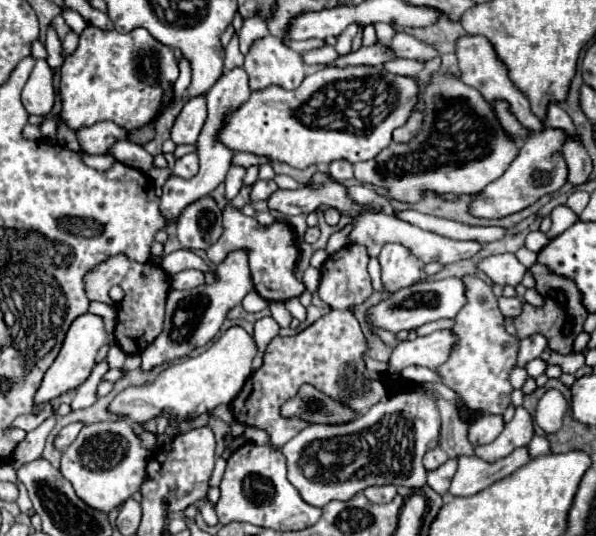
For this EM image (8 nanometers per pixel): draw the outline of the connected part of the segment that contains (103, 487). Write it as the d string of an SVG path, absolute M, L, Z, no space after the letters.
M124 419L102 421L86 425L76 441L62 453L62 475L72 483L74 491L86 505L110 513L122 505L136 491L140 491L146 479L146 465L152 453L142 447L132 425Z

